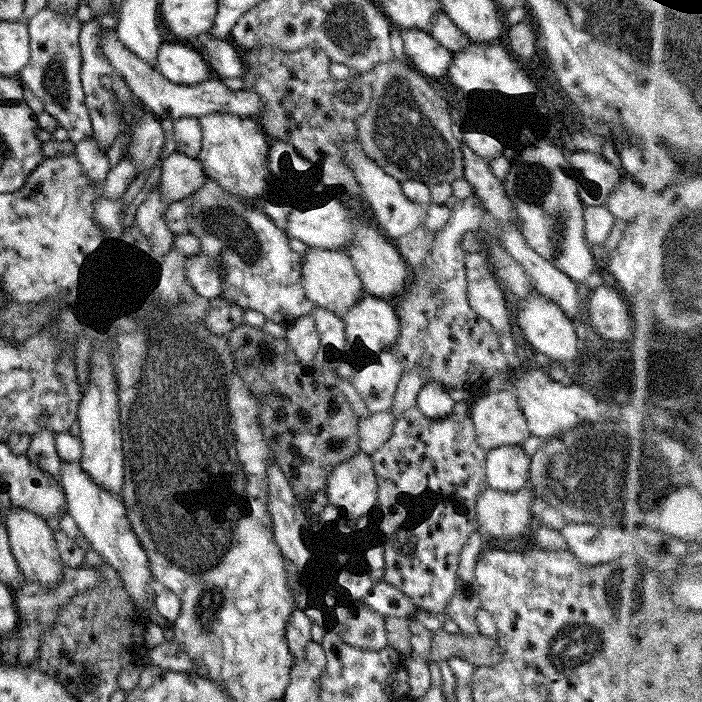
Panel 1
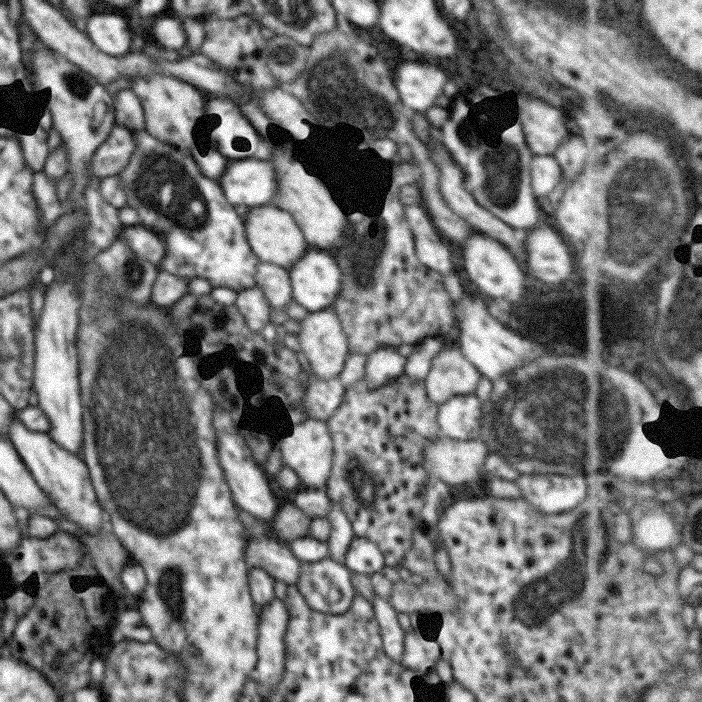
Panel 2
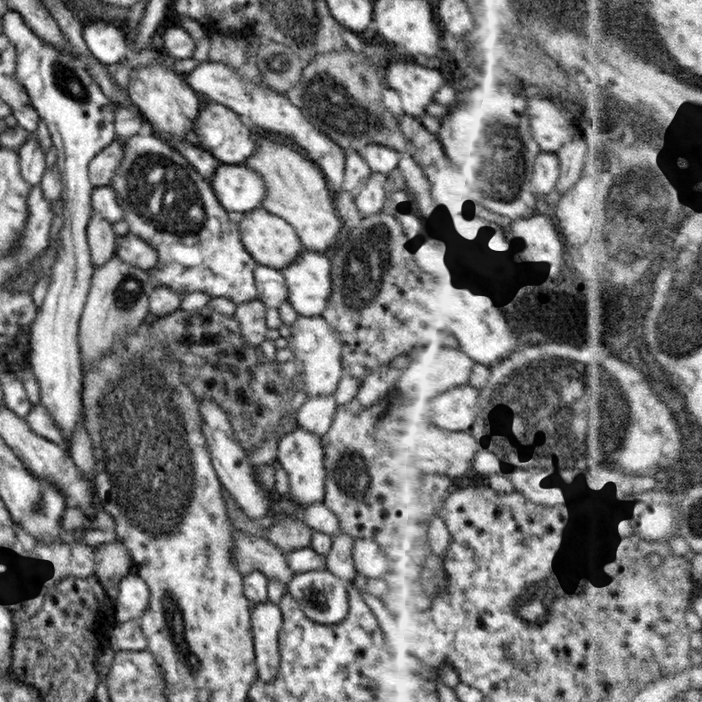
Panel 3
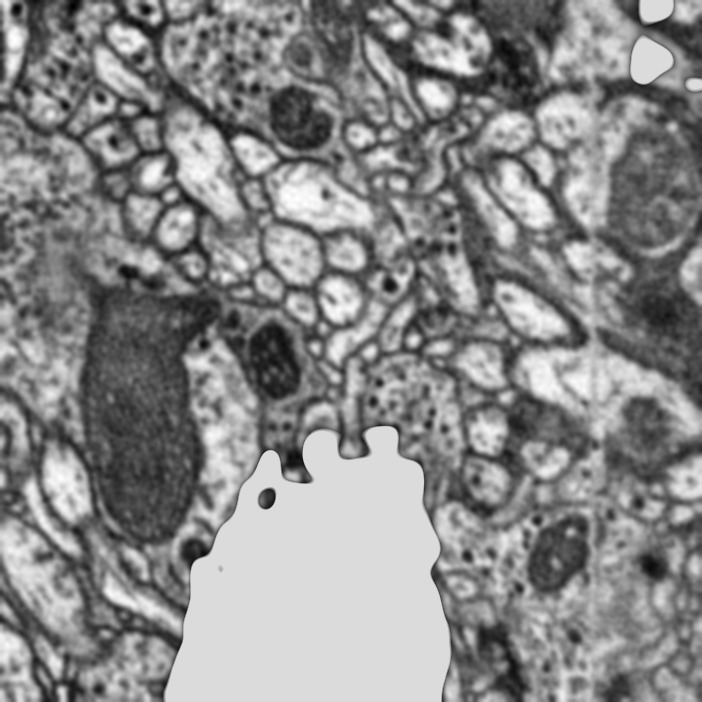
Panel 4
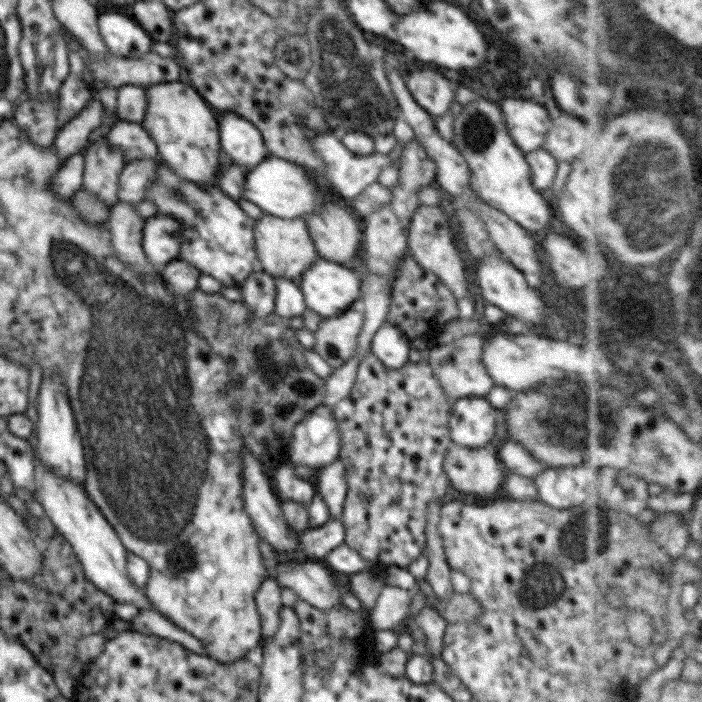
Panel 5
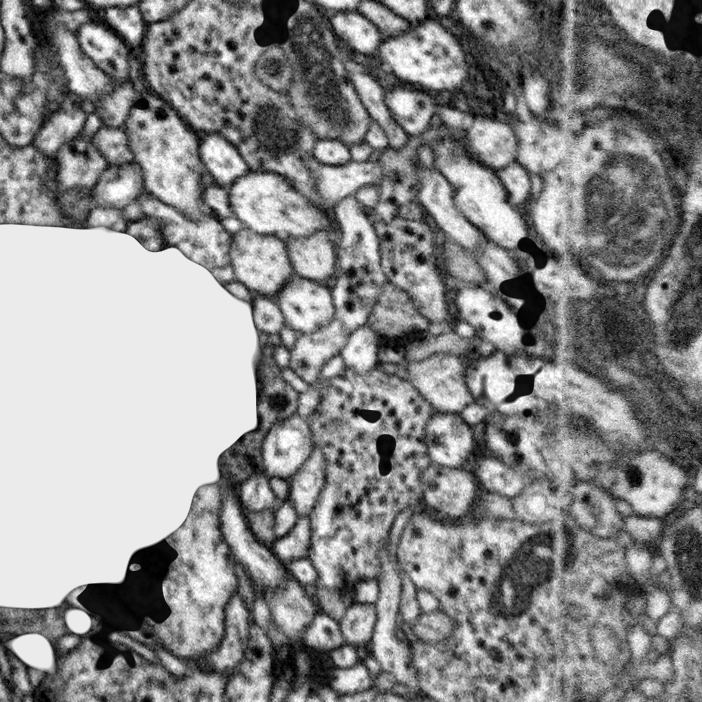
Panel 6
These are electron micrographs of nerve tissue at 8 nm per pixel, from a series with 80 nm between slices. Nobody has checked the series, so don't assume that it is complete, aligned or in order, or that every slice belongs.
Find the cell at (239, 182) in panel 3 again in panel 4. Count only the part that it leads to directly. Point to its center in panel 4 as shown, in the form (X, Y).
(304, 192)

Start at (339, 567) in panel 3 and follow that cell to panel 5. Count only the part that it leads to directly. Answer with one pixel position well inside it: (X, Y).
(330, 484)

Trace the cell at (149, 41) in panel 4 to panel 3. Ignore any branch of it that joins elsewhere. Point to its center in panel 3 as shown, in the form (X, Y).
(107, 41)

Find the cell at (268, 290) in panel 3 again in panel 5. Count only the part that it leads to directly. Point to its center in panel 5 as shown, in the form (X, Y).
(290, 302)

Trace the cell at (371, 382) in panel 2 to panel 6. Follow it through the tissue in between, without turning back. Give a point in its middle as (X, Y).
(362, 353)

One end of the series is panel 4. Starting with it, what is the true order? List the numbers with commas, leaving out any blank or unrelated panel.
4, 6, 5, 1, 2, 3

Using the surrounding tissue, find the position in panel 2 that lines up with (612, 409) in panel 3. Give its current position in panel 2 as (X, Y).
(611, 416)

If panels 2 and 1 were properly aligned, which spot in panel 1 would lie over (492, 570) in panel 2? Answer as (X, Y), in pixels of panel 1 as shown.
(525, 620)

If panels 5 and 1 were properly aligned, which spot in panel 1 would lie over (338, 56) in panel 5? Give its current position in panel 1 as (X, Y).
(400, 98)

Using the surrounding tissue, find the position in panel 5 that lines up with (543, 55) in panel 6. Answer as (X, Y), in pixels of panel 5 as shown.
(567, 38)

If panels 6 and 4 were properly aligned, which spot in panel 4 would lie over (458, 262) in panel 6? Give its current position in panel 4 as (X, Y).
(486, 246)

